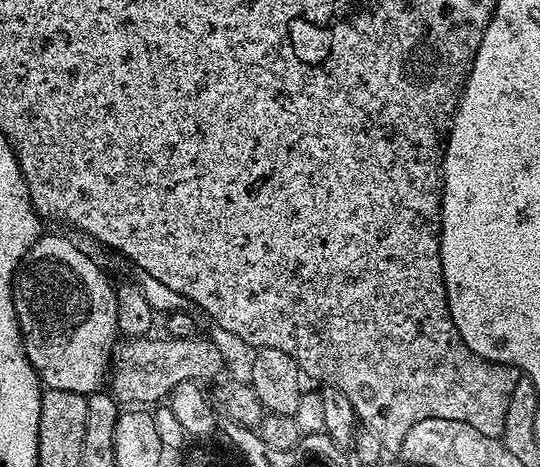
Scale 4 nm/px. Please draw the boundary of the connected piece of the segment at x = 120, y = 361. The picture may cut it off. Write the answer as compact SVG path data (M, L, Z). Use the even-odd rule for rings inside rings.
M150 336L140 337L136 341L131 339L124 340L114 350L113 356L113 371L119 377L123 377L123 389L127 389L127 393L163 394L163 389L167 389L172 393L178 384L186 381L204 383L203 381L209 377L218 378L224 371L219 367L219 354L221 353L215 353L216 342L211 339L206 341L203 337L197 338L196 341L190 341L189 338L183 336L172 336L172 341L151 341L152 338Z

